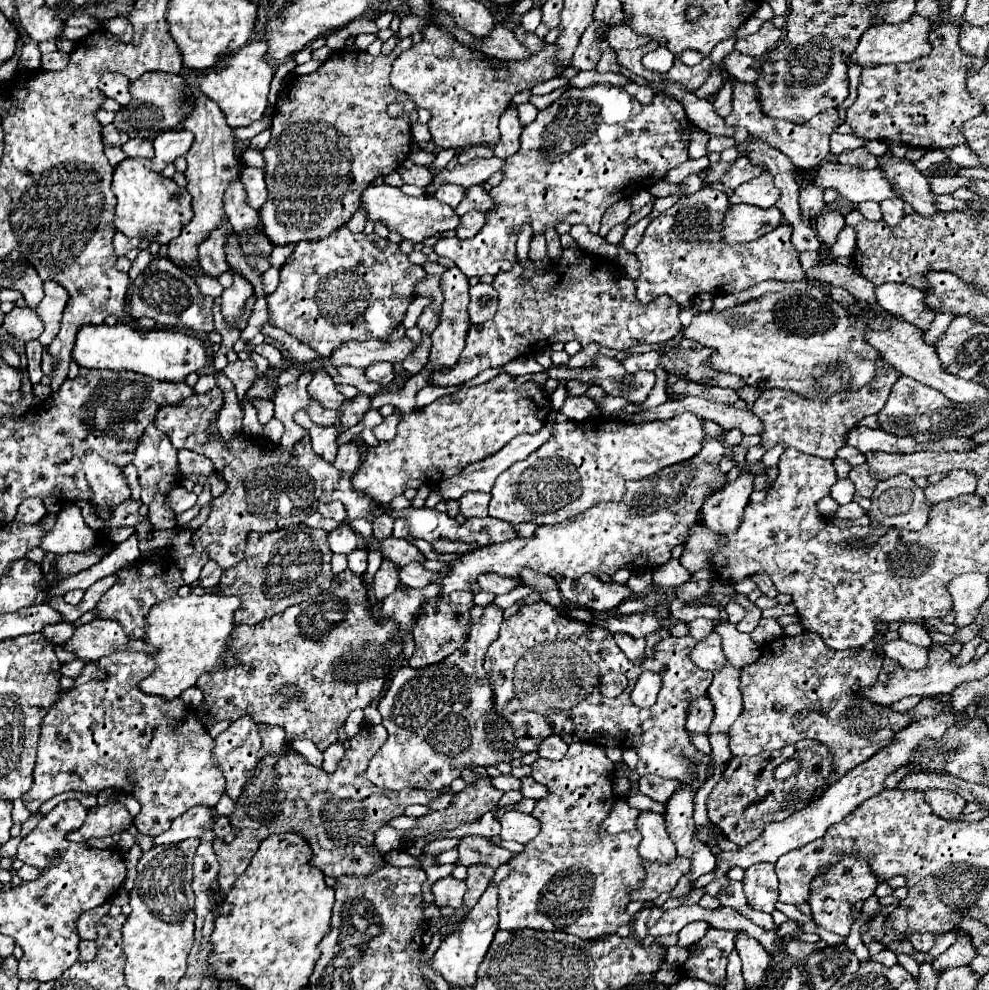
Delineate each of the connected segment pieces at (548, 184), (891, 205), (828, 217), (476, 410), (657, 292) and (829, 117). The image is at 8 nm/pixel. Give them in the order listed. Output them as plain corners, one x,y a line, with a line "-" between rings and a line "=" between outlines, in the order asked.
592,84
588,88
568,88
556,102
540,110
536,120
524,126
520,150
506,158
502,174
506,176
496,188
490,190
494,208
486,214
484,228
468,240
440,238
434,244
438,256
450,258
468,278
508,272
516,260
516,240
524,224
532,226
534,236
544,234
558,222
586,224
590,232
600,230
604,212
618,200
630,198
638,190
650,190
656,182
664,180
666,174
686,162
688,140
680,134
680,126
686,124
682,104
668,96
656,96
652,104
640,106
622,86
=
892,198
892,200
884,200
880,206
882,206
882,214
884,214
882,220
884,220
890,228
896,228
896,226
900,224
902,216
904,216
904,210
902,210
904,202
898,200
898,198
=
826,210
826,212
822,212
822,214
814,220
814,226
816,226
818,238
820,238
820,242
822,242
820,254
826,256
826,254
828,254
826,246
832,244
832,242
836,240
838,232
844,228
844,216
842,216
842,212
838,212
838,210
=
498,374
486,384
440,396
430,406
404,414
394,440
380,442
378,446
362,442
364,460
352,474
352,484
376,504
388,506
392,498
402,496
410,480
424,484
448,480
450,476
458,476
468,464
484,460
504,448
510,438
526,430
540,430
550,410
552,406
544,384
528,380
516,386
512,376
=
704,186
694,194
682,196
672,208
648,224
636,248
636,258
640,262
636,296
642,304
668,294
676,304
686,306
702,292
724,296
748,290
770,278
786,282
804,280
806,272
790,242
792,228
788,224
780,224
756,242
726,244
722,240
722,220
728,210
728,196
722,190
=
734,82
734,92
732,92
732,112
724,118
726,124
730,126
738,126
738,128
746,128
750,138
742,144
736,144
736,150
740,156
746,156
748,152
748,144
750,140
762,140
766,144
770,144
772,148
778,148
782,154
786,154
794,166
798,168
818,168
820,162
826,158
826,154
830,152
828,146
828,138
834,132
834,124
838,120
838,112
834,108
810,118
806,124
792,124
786,120
774,120
770,116
766,116
762,112
762,106
758,104
758,92
754,84
746,84
746,82

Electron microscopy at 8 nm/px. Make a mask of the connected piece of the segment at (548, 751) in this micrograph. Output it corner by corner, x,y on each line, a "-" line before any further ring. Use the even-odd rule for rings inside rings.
552,734
552,736
548,736
548,738
546,738
546,740
540,744
538,754
540,754
540,758
560,760
560,758
564,758
566,750
568,750
568,744
566,744
566,742
564,742
560,736

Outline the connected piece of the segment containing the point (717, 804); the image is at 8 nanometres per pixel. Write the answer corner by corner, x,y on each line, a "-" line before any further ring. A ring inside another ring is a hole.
800,740
782,750
762,752
758,756
734,756
728,762
724,776
708,796
706,804
710,822
718,826
730,842
742,848
756,840
756,836
762,834
762,828
766,828
766,824
784,820
798,808
806,806
810,802
810,796
814,796
816,788
820,788
834,772
832,762
834,754
818,740
-
790,758
798,758
802,762
800,772
794,774
790,780
776,782
772,778
774,768

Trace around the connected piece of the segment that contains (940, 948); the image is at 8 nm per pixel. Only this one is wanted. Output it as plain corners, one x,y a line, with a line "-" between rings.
952,930
952,932
948,932
948,934
938,936
938,940
936,940
934,948
930,950
930,956
938,956
940,952
944,952
944,950
946,950
954,940
956,940
956,936
958,936
958,930

